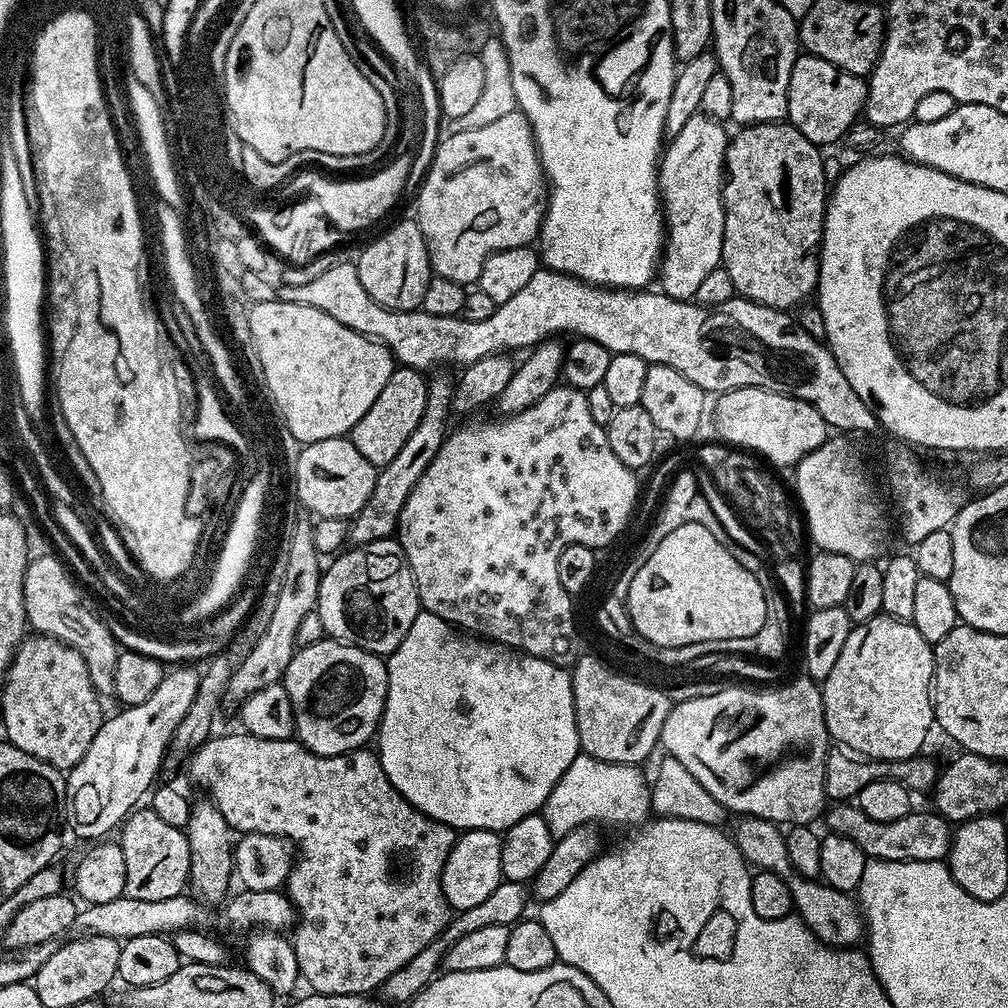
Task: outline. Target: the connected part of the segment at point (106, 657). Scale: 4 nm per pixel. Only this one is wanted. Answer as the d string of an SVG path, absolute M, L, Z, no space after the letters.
M40 556L37 560L36 557L29 559L24 583L24 605L28 628L42 636L53 636L55 640L60 640L74 650L78 650L78 654L82 654L86 662L86 670L90 670L90 682L97 693L111 693L114 662L118 662L118 654L121 651L116 643L113 629L109 625L107 628L80 601L81 589L70 575L64 560L52 556Z

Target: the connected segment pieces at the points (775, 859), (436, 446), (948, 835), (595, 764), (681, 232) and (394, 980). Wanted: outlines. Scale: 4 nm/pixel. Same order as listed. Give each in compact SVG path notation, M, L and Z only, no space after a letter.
M744 816L730 832L735 851L749 865L757 869L773 872L787 878L788 889L792 895L795 915L800 917L814 935L831 948L852 948L865 939L866 925L860 911L860 905L847 892L839 892L829 888L819 879L805 880L803 876L793 874L792 863L786 854L785 833L770 820L759 820L756 816Z
M444 374L433 375L436 377L431 377L428 380L426 410L422 410L422 419L419 420L418 426L414 426L414 434L410 434L410 438L406 438L406 443L402 445L402 450L398 450L394 462L390 462L377 471L374 490L366 502L366 506L362 506L358 515L351 517L350 540L353 545L387 540L397 531L402 506L406 502L410 490L414 490L418 478L422 478L422 474L430 466L430 462L434 462L438 450L444 445L444 440L450 431L448 419L453 419L454 416L452 399L456 393L456 385L453 377L440 375Z
M840 802L827 809L827 831L838 836L850 838L850 842L854 842L864 851L865 857L874 860L889 860L890 862L934 862L935 860L944 860L952 845L953 825L941 818L935 810L927 811L919 812L919 810L913 810L907 812L902 818L894 818L894 822L874 822L874 818L867 816L855 803Z
M581 752L574 762L567 767L562 778L554 786L550 796L542 809L542 815L550 827L553 839L560 839L578 826L591 824L618 824L620 826L634 826L642 823L651 815L651 785L646 780L639 765L608 763Z
M695 112L686 126L667 141L662 152L658 171L666 205L666 251L658 272L664 275L664 295L676 300L691 301L706 274L722 264L724 159L730 139L730 132L724 128L727 127L713 116Z
M504 880L496 887L494 894L489 894L478 906L470 906L470 910L465 912L456 912L435 940L431 940L422 950L418 950L418 954L414 954L414 958L410 962L406 962L406 966L402 970L398 970L394 974L390 974L390 978L386 978L386 982L378 989L379 995L385 1001L387 1001L386 999L411 1001L412 997L422 991L431 980L436 979L441 971L444 955L448 953L450 946L454 946L454 942L458 942L458 938L462 938L474 930L479 930L481 926L511 926L515 924L525 915L524 907L527 906L528 900L530 901L530 892L524 884L515 884Z

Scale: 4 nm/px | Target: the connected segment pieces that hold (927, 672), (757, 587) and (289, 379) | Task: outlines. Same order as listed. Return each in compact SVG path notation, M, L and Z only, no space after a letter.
M883 614L853 627L834 670L822 681L824 717L829 737L849 753L869 760L910 760L921 755L928 731L934 728L932 686L936 671L933 645L918 634L911 622Z
M698 524L684 525L671 531L658 544L646 566L635 575L628 594L629 618L637 636L663 648L690 646L694 642L722 638L750 638L750 634L758 634L758 630L762 630L762 622L766 622L764 590L752 570L742 566L742 562L738 562L738 558L734 558L734 554L730 554L730 550L726 550L710 530Z
M279 298L270 302L251 305L246 319L250 324L252 342L261 360L260 372L264 384L272 395L271 403L282 410L289 432L301 446L322 442L335 436L347 437L362 414L374 406L374 398L382 394L382 386L390 382L394 357L390 349L379 340L372 340L360 332L334 322L330 314L314 310L314 306L298 306L294 302L282 302Z

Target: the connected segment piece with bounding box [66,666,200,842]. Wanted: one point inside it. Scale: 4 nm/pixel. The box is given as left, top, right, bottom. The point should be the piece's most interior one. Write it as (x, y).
(120, 768)

